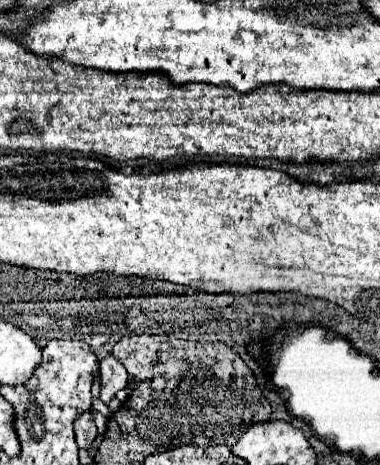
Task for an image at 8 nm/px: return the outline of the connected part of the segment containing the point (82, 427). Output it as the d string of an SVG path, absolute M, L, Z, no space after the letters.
M86 411L82 413L76 421L74 421L74 433L76 433L76 443L78 447L90 447L98 435L96 431L96 425L94 425L94 419L92 415Z

